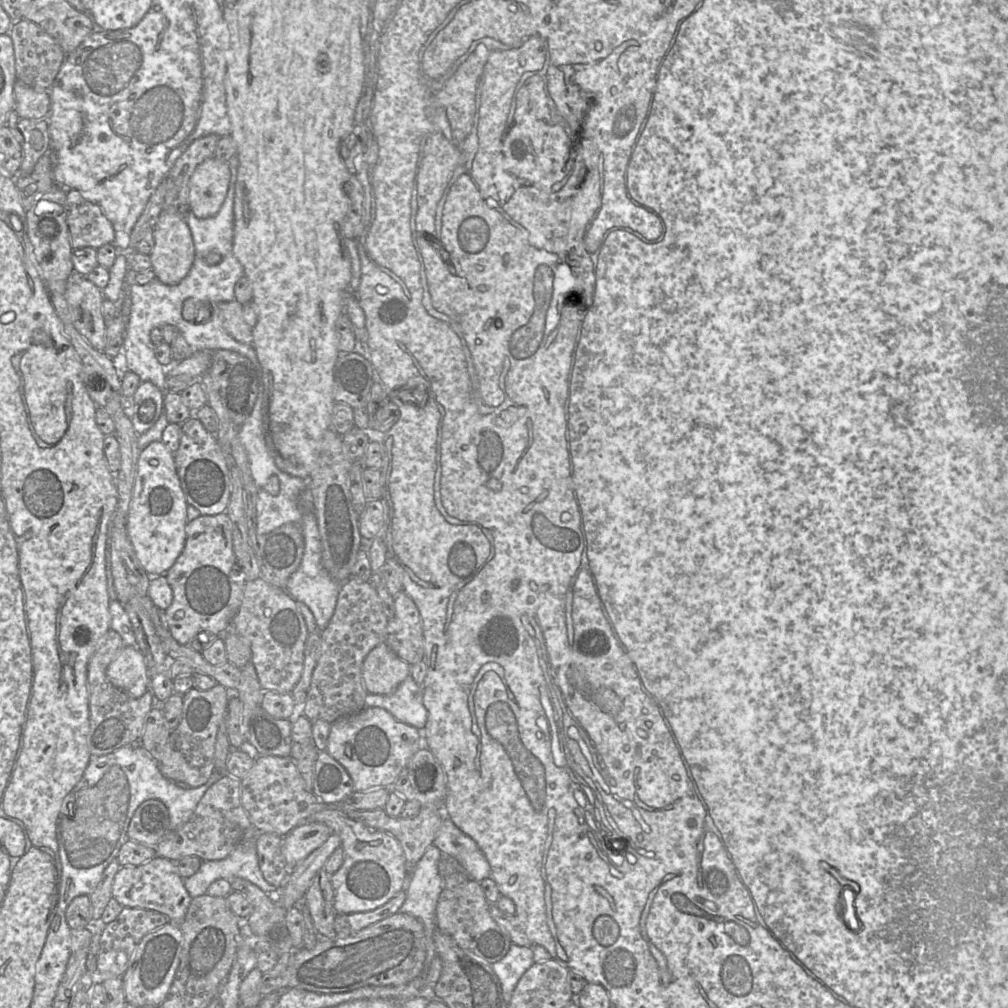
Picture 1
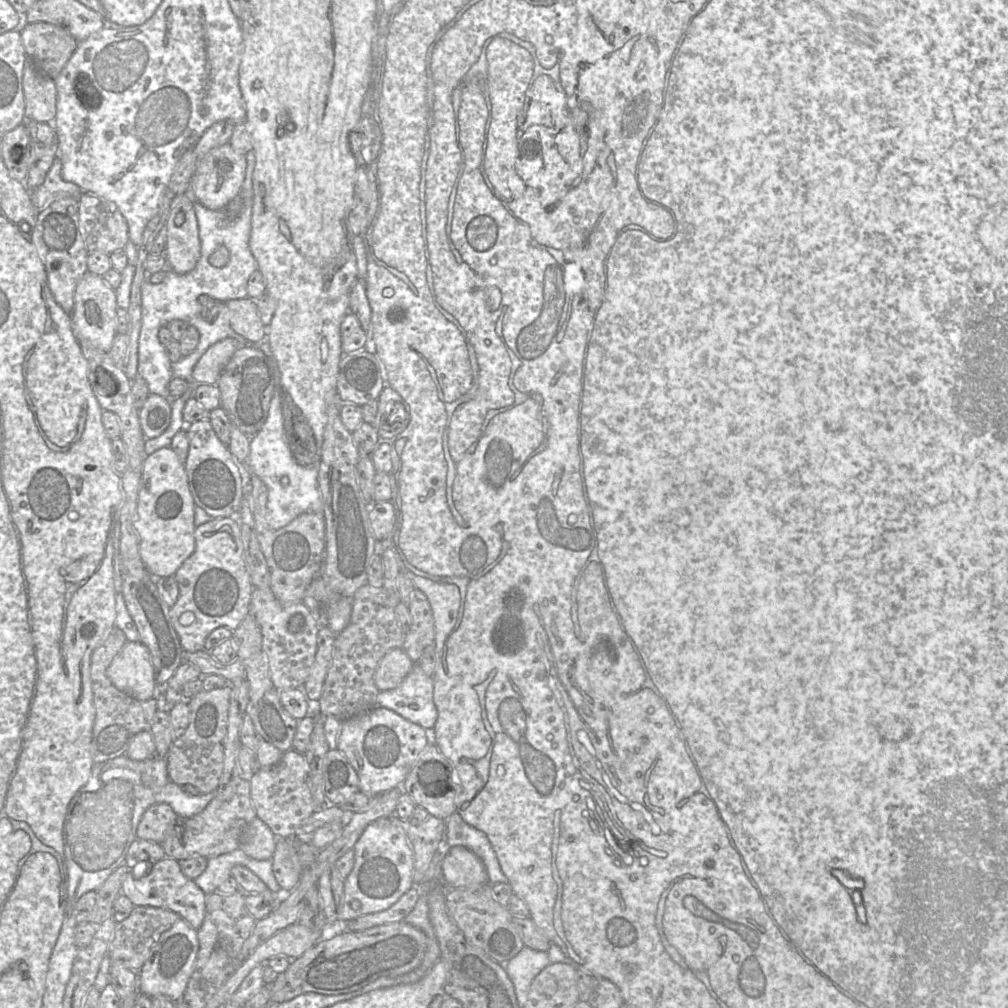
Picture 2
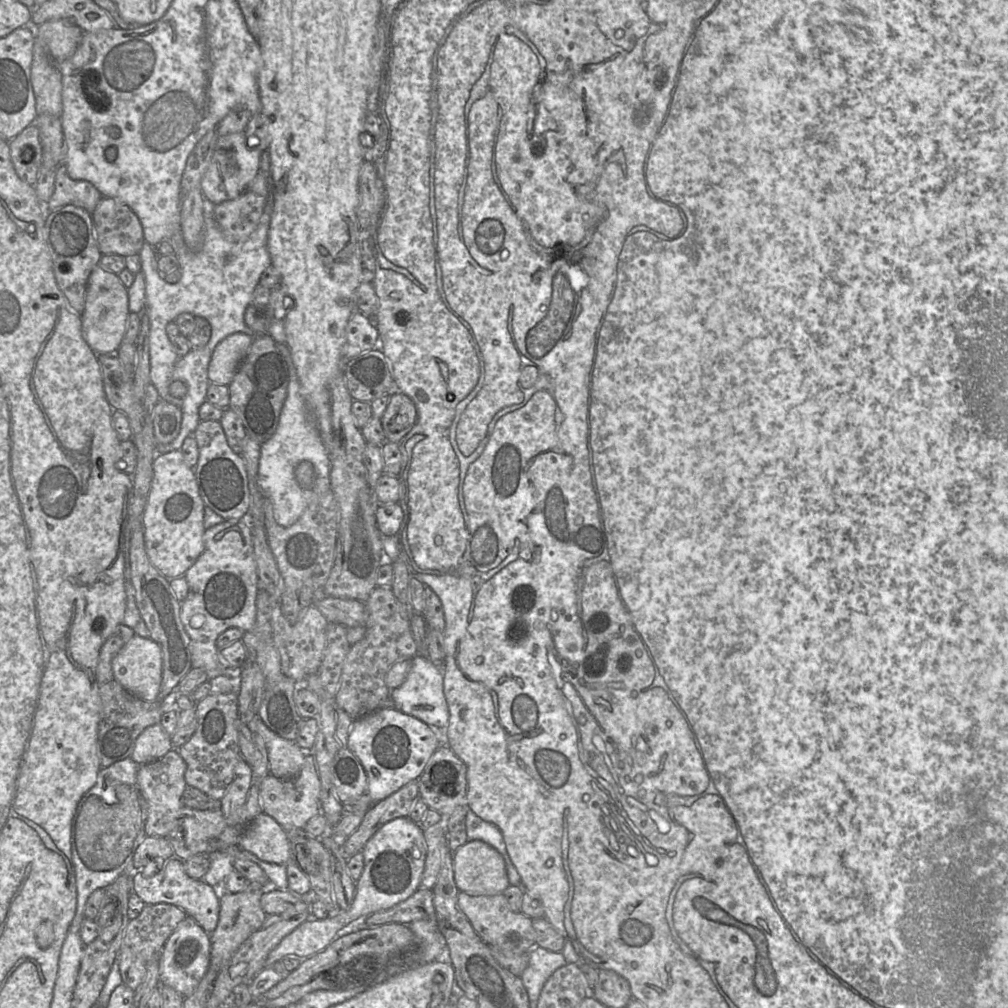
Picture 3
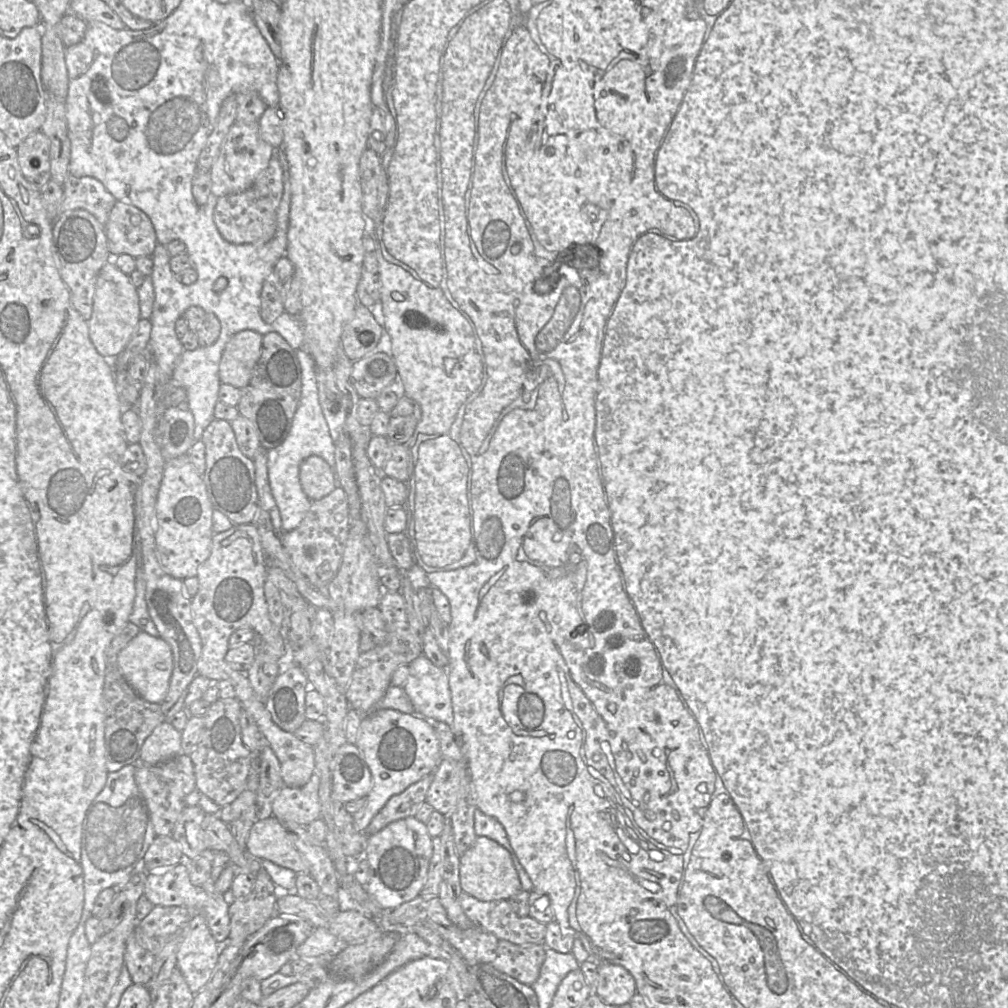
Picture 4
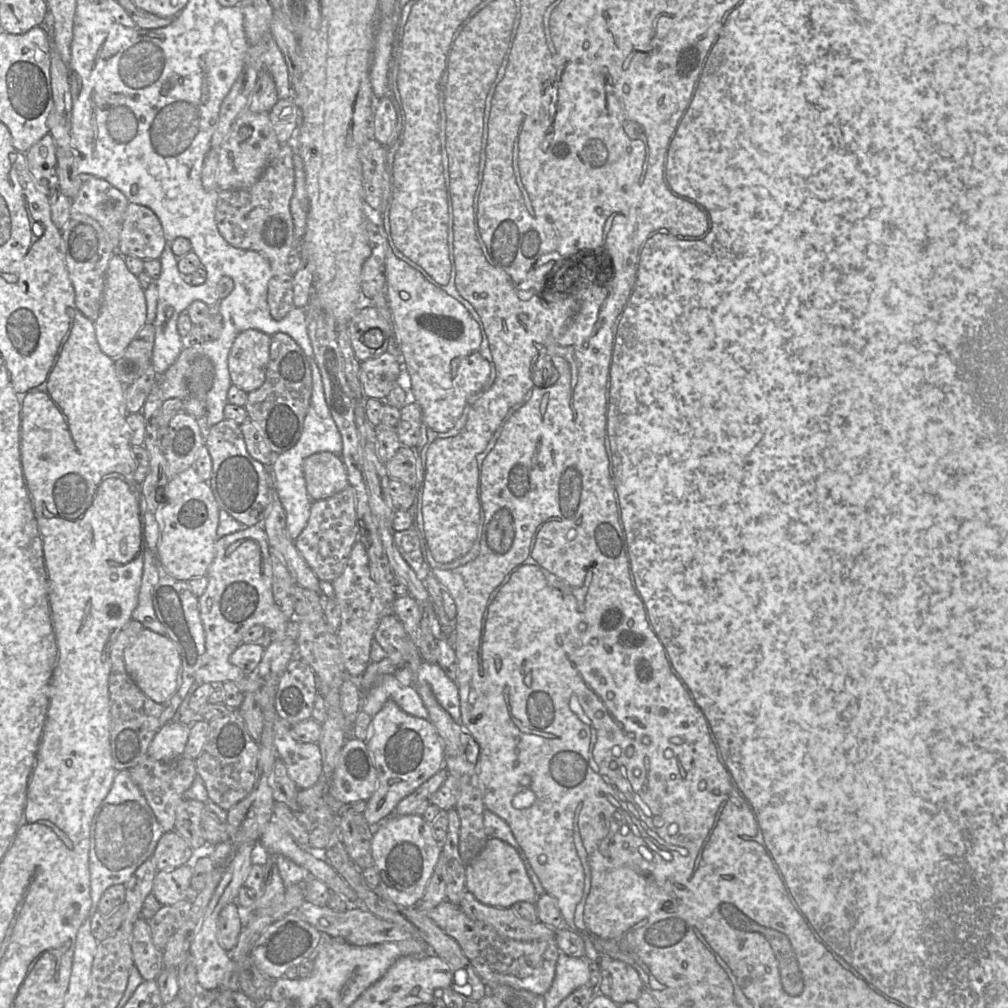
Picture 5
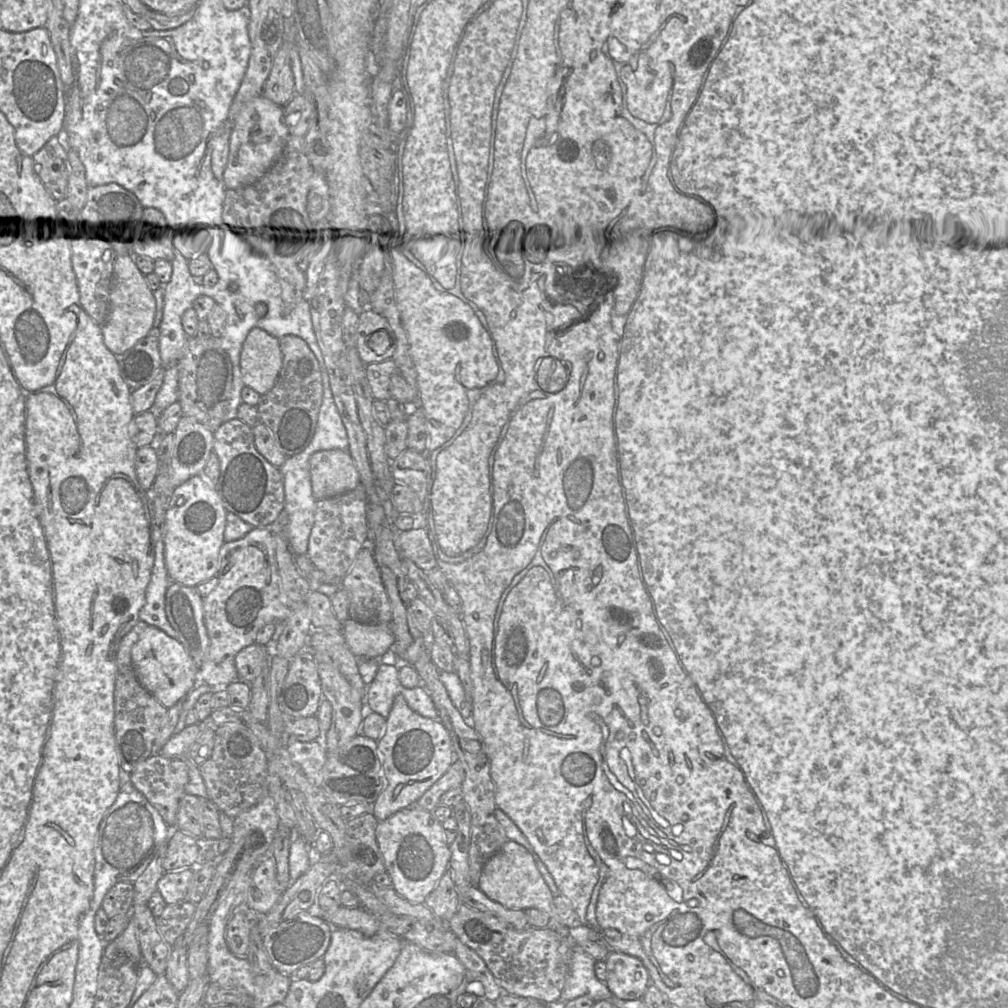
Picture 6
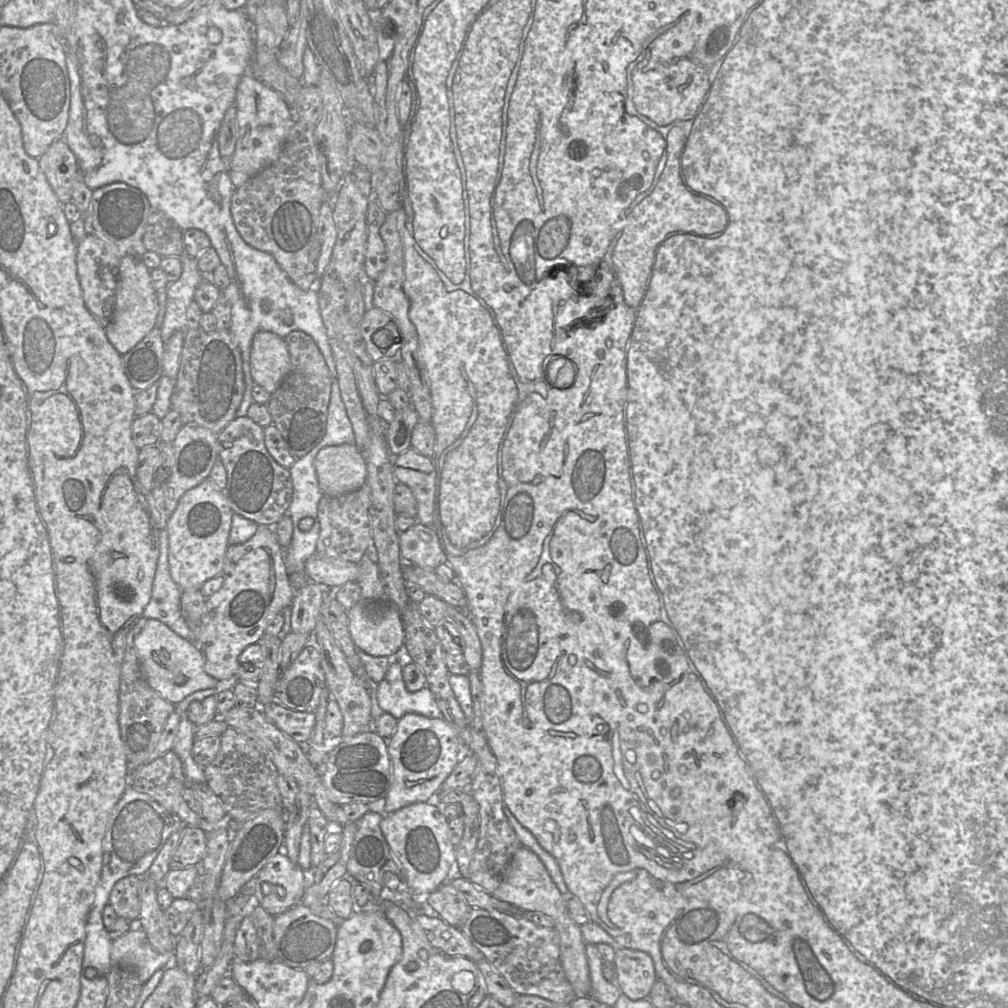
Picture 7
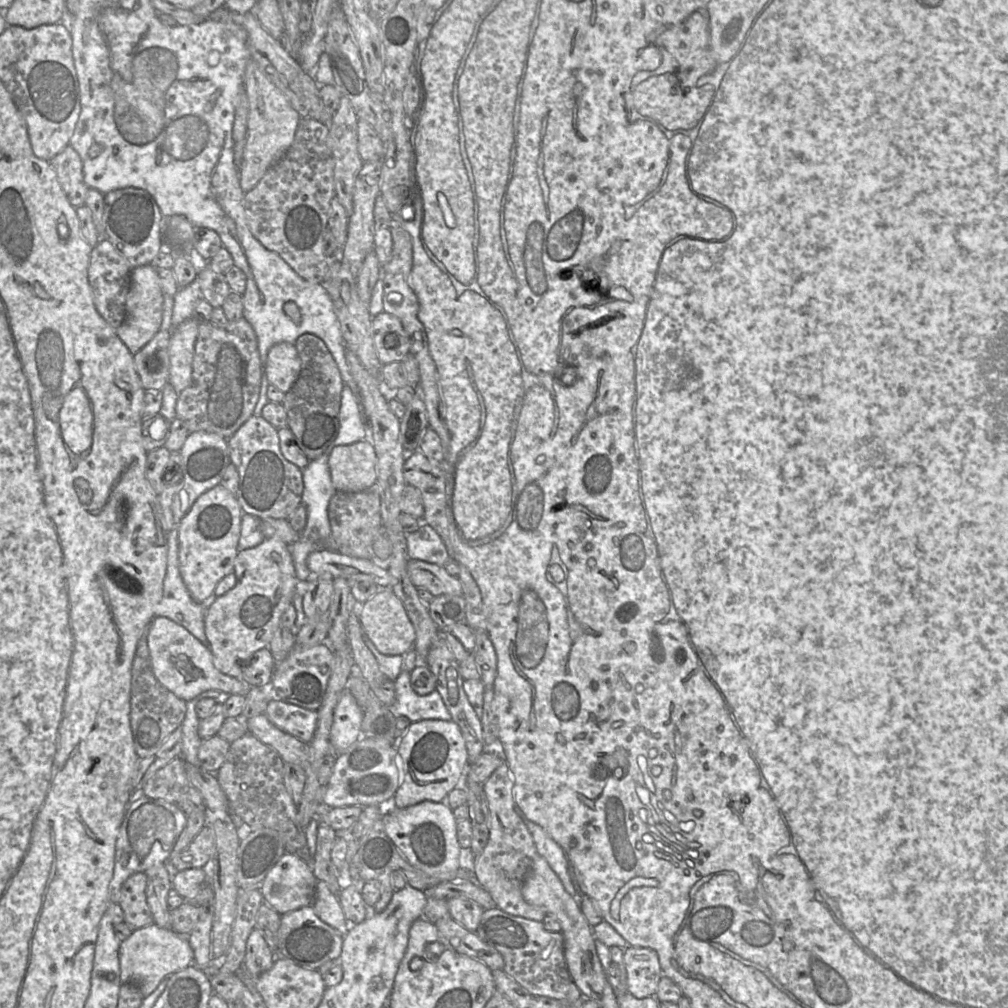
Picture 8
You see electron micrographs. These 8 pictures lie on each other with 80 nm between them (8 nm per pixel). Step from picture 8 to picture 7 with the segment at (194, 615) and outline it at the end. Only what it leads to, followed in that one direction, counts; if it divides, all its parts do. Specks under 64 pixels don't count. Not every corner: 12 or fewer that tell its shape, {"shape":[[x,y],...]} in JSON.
{"shape":[[166,529],[142,617],[167,625],[193,642],[180,612],[182,589],[171,577]]}

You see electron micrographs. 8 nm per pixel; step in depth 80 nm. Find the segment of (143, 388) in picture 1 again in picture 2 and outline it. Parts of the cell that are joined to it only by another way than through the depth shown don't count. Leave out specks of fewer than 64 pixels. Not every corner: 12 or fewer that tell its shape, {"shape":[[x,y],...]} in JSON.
{"shape":[[150,393],[139,409],[147,439],[170,426],[172,406]]}

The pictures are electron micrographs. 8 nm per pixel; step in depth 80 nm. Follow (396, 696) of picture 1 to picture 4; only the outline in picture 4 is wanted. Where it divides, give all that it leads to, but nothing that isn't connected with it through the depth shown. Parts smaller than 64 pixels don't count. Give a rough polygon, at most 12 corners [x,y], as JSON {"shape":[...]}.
{"shape":[[420,655],[402,688],[412,715],[452,727],[447,671]]}

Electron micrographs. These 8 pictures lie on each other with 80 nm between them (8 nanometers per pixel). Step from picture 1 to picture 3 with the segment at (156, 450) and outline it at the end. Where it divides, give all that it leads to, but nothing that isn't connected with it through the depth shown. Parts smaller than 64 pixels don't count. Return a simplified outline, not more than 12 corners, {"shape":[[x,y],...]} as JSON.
{"shape":[[181,450],[157,455],[143,512],[151,564],[183,577],[204,509]]}

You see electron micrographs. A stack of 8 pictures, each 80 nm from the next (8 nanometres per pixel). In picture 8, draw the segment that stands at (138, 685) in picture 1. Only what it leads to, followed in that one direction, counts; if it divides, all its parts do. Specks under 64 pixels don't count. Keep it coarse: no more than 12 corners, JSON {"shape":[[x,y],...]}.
{"shape":[[155,616],[147,637],[157,680],[189,701],[246,695],[188,630]]}

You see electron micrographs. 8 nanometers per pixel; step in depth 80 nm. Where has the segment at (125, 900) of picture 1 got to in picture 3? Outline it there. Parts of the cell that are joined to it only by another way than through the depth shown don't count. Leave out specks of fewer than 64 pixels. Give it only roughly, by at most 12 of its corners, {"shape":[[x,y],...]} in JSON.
{"shape":[[167,860],[154,876],[134,870],[146,905],[183,909],[207,933],[219,920],[220,891]]}

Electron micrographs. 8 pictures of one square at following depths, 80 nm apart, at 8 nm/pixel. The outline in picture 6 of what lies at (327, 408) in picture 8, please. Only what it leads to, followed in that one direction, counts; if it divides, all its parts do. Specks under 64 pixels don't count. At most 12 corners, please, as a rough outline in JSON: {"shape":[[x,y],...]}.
{"shape":[[279,338],[282,367],[256,405],[291,457],[312,441],[323,400],[317,357]]}

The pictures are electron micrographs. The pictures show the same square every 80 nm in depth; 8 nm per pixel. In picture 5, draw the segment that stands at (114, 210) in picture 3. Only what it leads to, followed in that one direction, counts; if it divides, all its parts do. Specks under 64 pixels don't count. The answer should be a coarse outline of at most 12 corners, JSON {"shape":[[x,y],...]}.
{"shape":[[129,203],[116,252],[159,260],[168,246],[148,207]]}

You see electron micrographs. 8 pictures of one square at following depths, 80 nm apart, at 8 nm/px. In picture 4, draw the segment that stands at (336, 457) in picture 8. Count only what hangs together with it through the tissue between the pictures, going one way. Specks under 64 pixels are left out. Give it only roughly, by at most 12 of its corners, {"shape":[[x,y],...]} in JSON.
{"shape":[[316,455],[301,462],[299,481],[311,501],[339,486],[335,470]]}

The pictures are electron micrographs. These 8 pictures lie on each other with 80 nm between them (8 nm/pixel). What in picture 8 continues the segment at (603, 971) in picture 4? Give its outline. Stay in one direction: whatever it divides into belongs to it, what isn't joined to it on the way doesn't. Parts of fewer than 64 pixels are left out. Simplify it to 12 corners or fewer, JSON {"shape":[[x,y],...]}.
{"shape":[[624,948],[627,992],[654,996],[664,975],[650,948]]}

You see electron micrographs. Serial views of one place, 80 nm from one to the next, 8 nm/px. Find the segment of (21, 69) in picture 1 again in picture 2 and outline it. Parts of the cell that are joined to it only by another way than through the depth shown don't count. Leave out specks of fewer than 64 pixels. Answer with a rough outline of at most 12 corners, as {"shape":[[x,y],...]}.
{"shape":[[44,22],[17,29],[28,62],[54,80],[80,43]]}

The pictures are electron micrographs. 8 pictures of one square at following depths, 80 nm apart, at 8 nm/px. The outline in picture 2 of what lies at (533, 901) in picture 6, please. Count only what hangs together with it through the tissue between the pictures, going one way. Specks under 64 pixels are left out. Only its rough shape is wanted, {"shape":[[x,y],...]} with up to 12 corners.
{"shape":[[451,847],[441,865],[449,887],[489,884],[484,863]]}

